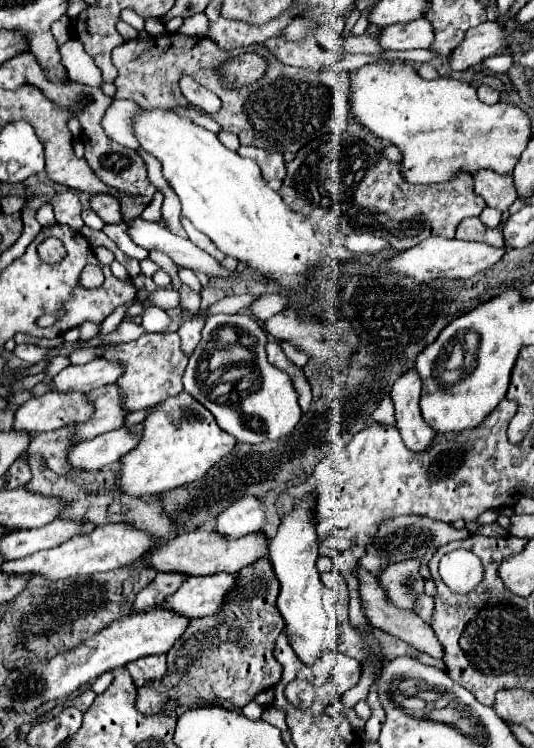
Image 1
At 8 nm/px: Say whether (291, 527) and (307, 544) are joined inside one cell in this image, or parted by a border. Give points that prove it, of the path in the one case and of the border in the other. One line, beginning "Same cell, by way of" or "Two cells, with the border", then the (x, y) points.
Same cell, by way of (295, 540)

